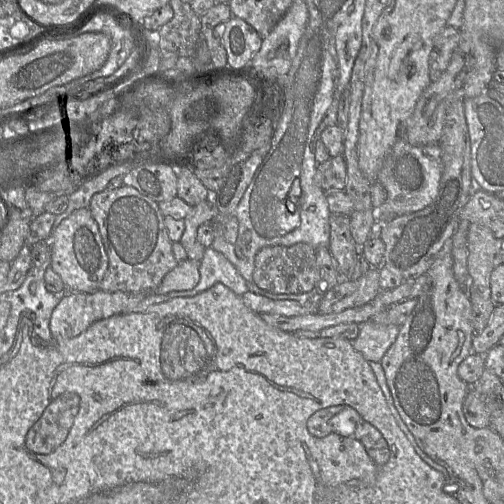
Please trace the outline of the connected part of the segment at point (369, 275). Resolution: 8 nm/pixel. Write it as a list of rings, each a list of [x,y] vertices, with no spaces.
[[[372,267],[357,280],[342,279],[323,296],[319,296],[317,314],[338,313],[372,301],[381,290],[379,278],[379,268]]]

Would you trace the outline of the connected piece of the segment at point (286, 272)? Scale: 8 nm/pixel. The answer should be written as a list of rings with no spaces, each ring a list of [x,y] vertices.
[[[307,243],[292,246],[267,246],[254,258],[253,283],[274,294],[303,294],[314,289],[316,281],[315,248]]]

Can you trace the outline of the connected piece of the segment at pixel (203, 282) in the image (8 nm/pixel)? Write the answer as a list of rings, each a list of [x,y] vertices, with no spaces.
[[[205,248],[202,260],[199,262],[200,280],[191,290],[172,291],[168,297],[193,297],[208,290],[216,283],[222,283],[236,295],[241,296],[248,290],[247,281],[236,267],[220,252],[213,248]]]

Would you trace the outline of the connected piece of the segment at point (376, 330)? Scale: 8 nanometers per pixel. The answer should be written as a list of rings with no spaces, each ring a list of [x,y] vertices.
[[[372,321],[359,323],[359,327],[359,335],[351,342],[368,362],[380,362],[400,330],[397,325],[378,325]]]

